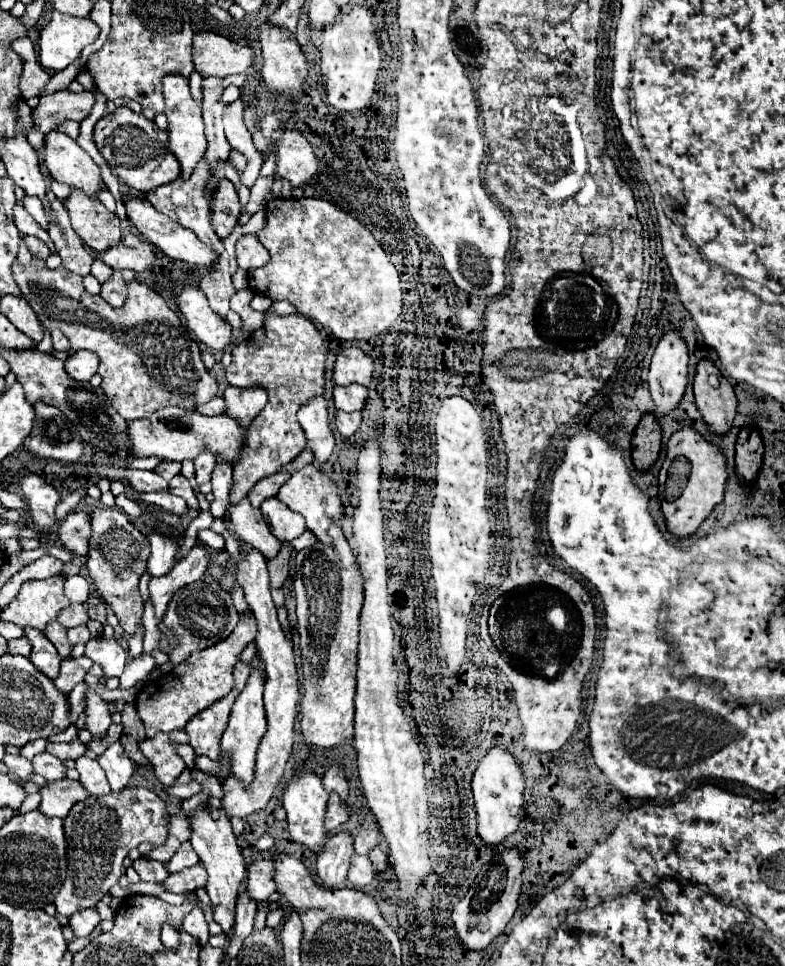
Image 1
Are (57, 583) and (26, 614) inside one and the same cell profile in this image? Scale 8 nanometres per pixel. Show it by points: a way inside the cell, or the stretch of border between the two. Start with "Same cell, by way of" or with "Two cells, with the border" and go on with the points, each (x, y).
Same cell, by way of (28, 606)

